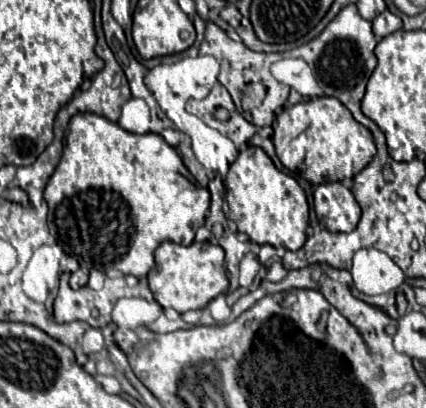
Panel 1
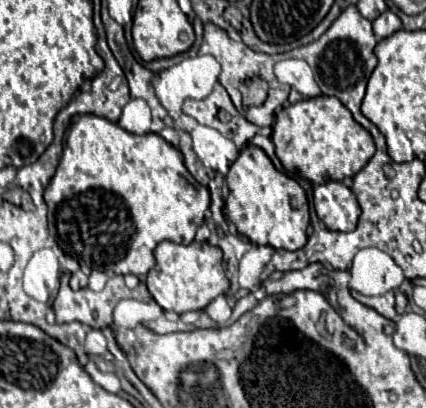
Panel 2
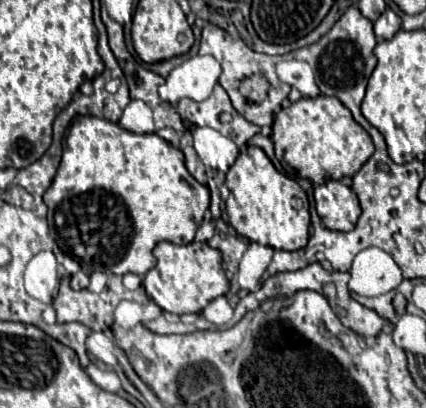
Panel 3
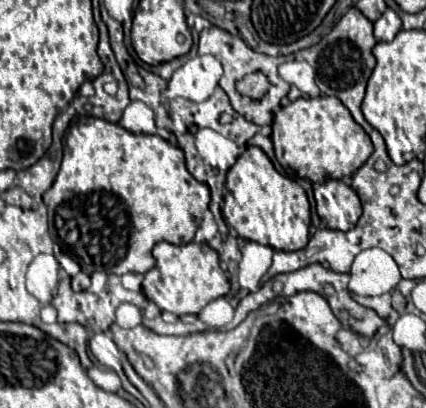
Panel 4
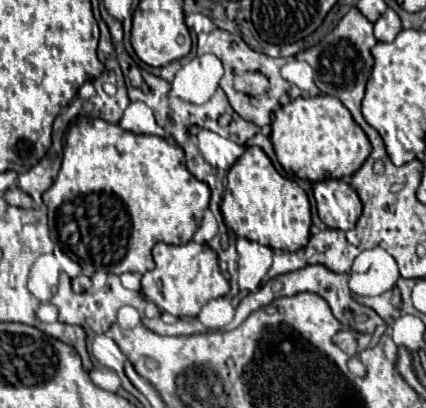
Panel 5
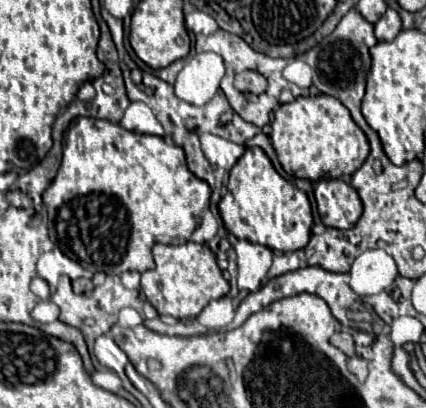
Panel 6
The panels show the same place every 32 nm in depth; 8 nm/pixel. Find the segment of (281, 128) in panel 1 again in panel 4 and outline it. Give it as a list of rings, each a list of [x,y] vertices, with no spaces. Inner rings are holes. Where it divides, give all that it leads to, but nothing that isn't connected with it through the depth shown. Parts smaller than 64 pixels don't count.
[[[336,96],[298,98],[280,108],[272,122],[276,160],[292,178],[306,178],[310,182],[324,182],[328,178],[352,176],[372,154],[368,134],[354,122],[348,108]]]

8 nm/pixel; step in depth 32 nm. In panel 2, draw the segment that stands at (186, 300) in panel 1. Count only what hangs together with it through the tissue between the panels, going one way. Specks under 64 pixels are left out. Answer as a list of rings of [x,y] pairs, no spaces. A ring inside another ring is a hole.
[[[160,242],[154,250],[156,266],[146,276],[146,286],[160,308],[176,314],[204,310],[216,296],[228,292],[228,278],[222,268],[222,250],[206,242],[192,242],[188,246],[174,242]]]

